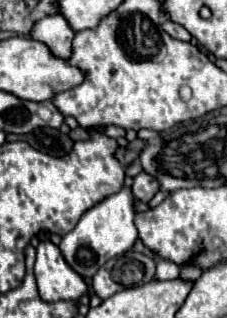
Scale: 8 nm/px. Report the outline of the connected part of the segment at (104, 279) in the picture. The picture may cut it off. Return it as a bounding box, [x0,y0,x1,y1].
[93,265,125,299]

